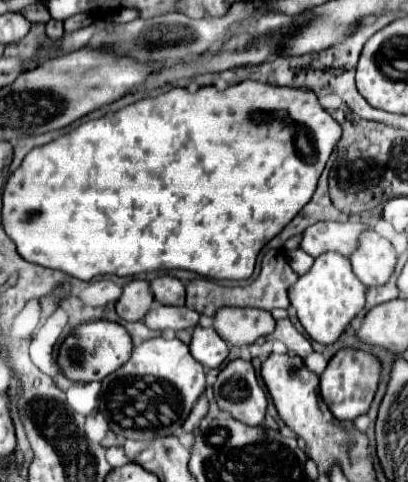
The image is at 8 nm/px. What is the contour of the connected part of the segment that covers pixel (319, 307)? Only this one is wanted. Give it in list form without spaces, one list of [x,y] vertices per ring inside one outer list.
[[[324,253],[324,257],[318,257],[312,269],[306,275],[300,275],[298,281],[292,285],[290,303],[296,309],[296,315],[302,327],[306,329],[306,333],[314,341],[322,345],[330,345],[344,333],[350,321],[364,309],[366,289],[352,273],[350,261],[346,257],[340,257],[338,253]]]

